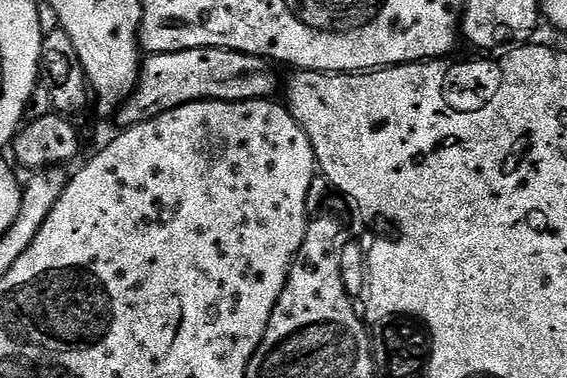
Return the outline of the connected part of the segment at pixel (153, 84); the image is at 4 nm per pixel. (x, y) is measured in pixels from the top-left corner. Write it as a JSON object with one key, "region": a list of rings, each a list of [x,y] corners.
{"region":[[[193,48],[185,52],[165,52],[164,54],[152,54],[144,57],[139,71],[139,83],[127,97],[127,101],[119,107],[117,119],[120,127],[136,126],[147,122],[150,118],[161,116],[170,110],[181,108],[190,102],[248,102],[258,98],[268,100],[280,93],[281,78],[275,75],[276,67],[266,58],[258,58],[252,54],[242,54],[236,50],[225,48]]]}

